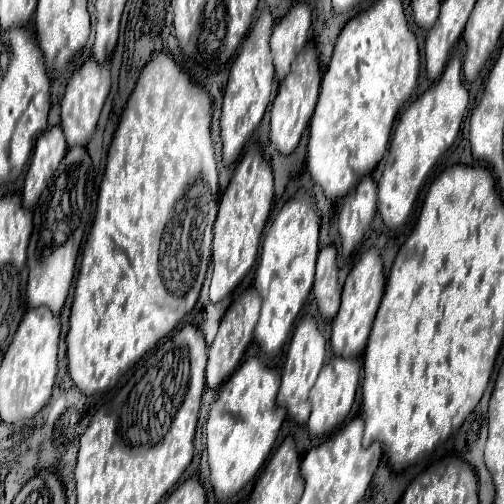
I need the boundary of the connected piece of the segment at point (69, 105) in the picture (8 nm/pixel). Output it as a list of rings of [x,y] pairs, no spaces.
[[[87,60],[79,70],[73,72],[67,88],[65,88],[65,96],[61,100],[61,128],[65,130],[65,138],[69,142],[69,148],[73,146],[85,146],[91,136],[97,130],[97,122],[99,122],[99,114],[101,108],[105,104],[105,98],[109,94],[111,88],[111,76],[109,76],[109,64],[103,62],[93,62]]]

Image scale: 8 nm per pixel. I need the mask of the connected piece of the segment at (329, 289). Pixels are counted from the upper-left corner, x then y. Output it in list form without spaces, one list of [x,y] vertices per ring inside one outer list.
[[[325,246],[319,252],[317,258],[317,274],[312,292],[317,300],[319,312],[325,320],[333,320],[339,304],[341,304],[341,286],[337,282],[337,262],[335,262],[337,250],[333,246]]]

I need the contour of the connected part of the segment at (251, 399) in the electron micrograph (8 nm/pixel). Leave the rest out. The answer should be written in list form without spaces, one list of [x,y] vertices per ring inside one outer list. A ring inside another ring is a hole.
[[[253,356],[247,358],[221,386],[221,392],[205,424],[211,484],[219,502],[235,496],[249,480],[255,478],[255,474],[265,464],[285,420],[285,410],[275,402],[279,384],[281,372],[261,364],[261,360]]]

